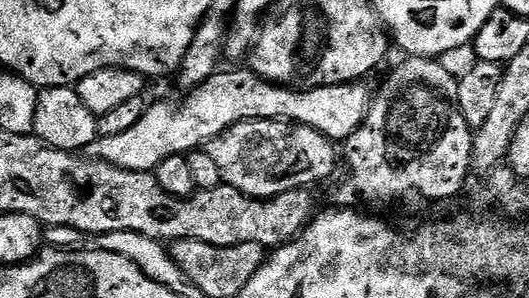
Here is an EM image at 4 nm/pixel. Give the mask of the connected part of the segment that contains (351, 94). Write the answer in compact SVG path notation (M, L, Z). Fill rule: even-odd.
M250 67L232 68L235 68L232 72L214 72L199 88L190 89L180 104L175 100L159 100L156 104L154 101L131 129L121 134L99 136L85 149L86 155L121 170L154 173L165 158L187 156L202 149L237 122L246 120L285 120L304 124L332 142L342 142L362 126L373 99L372 89L367 89L363 82L324 88L289 88L258 76Z

